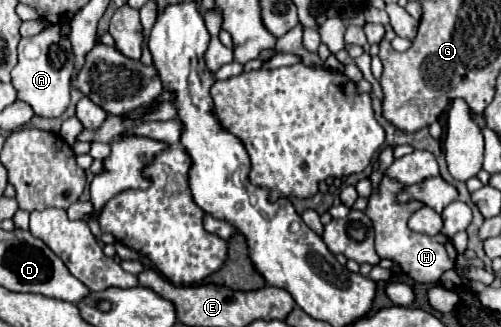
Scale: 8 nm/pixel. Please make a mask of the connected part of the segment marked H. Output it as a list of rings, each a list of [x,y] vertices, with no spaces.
[[[382,174],[382,180],[378,184],[378,188],[370,194],[368,198],[368,208],[366,208],[366,216],[372,220],[374,224],[374,232],[376,232],[376,252],[380,258],[388,258],[394,260],[402,266],[402,270],[414,278],[416,282],[428,282],[428,284],[438,284],[440,276],[446,270],[456,268],[456,248],[452,246],[448,236],[422,236],[420,232],[412,232],[408,228],[408,220],[410,216],[422,206],[422,202],[418,200],[410,200],[410,202],[398,202],[396,196],[398,192],[404,190],[404,184],[400,184],[398,180]]]

